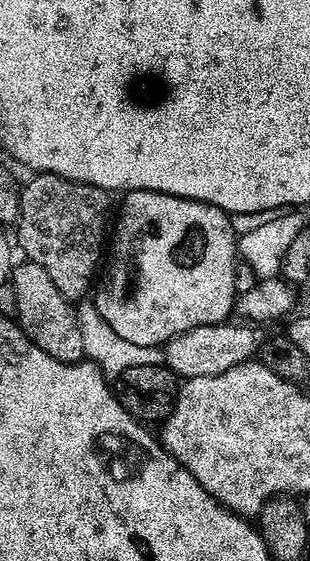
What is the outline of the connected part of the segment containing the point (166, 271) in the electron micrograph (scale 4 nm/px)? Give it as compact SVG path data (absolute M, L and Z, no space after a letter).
M129 191L123 199L120 220L114 223L116 240L110 243L110 251L116 254L108 271L112 284L94 295L96 308L106 325L110 325L118 337L134 345L160 347L190 329L225 322L238 299L234 285L238 231L232 228L233 220L228 212L197 199L183 199L157 191Z

